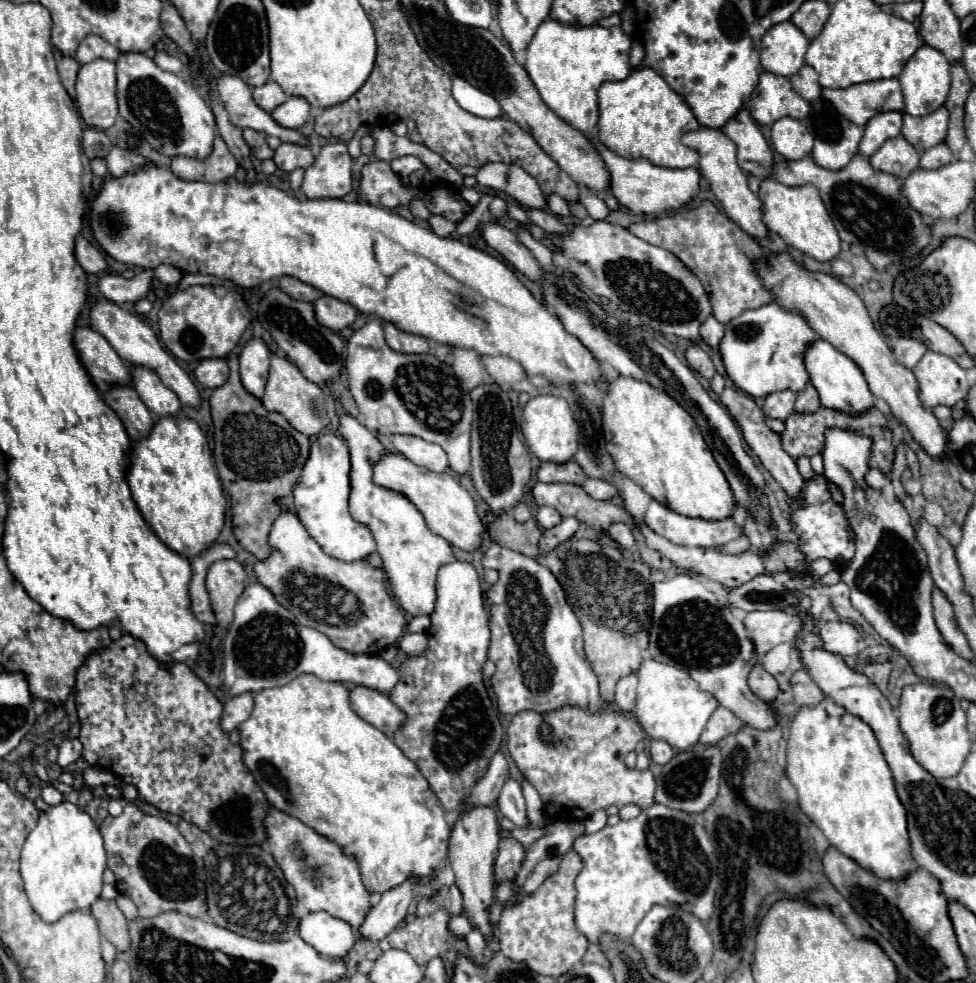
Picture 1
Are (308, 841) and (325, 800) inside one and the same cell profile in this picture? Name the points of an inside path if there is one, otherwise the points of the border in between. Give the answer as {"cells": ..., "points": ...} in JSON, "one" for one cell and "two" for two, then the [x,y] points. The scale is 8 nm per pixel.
{"cells":"two","points":[[289,816],[297,818],[306,826],[312,828],[316,834],[324,836],[325,839],[337,845]]}

